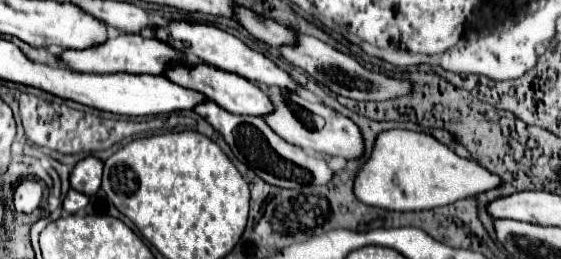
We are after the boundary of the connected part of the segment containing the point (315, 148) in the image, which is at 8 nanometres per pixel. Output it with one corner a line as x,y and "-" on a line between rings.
261,86
269,100
273,100
273,112
265,116
263,120
289,144
295,144
309,154
333,154
341,158
359,158
363,154
363,138
359,128
345,118
343,114
335,112
333,108
327,108
325,104
311,102
307,98
301,100
299,94
295,92
285,92
283,88
265,88

